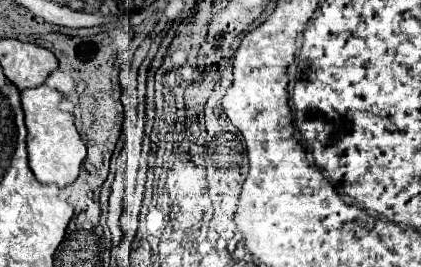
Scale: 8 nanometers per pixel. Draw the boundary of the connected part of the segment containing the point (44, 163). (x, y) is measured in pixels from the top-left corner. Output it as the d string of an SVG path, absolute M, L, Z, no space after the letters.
M39 85L33 89L21 91L21 103L25 111L25 125L27 125L27 153L29 153L29 167L41 183L55 183L65 187L67 183L75 181L81 169L81 163L87 155L85 143L75 129L75 117L59 109L63 95L49 85Z

